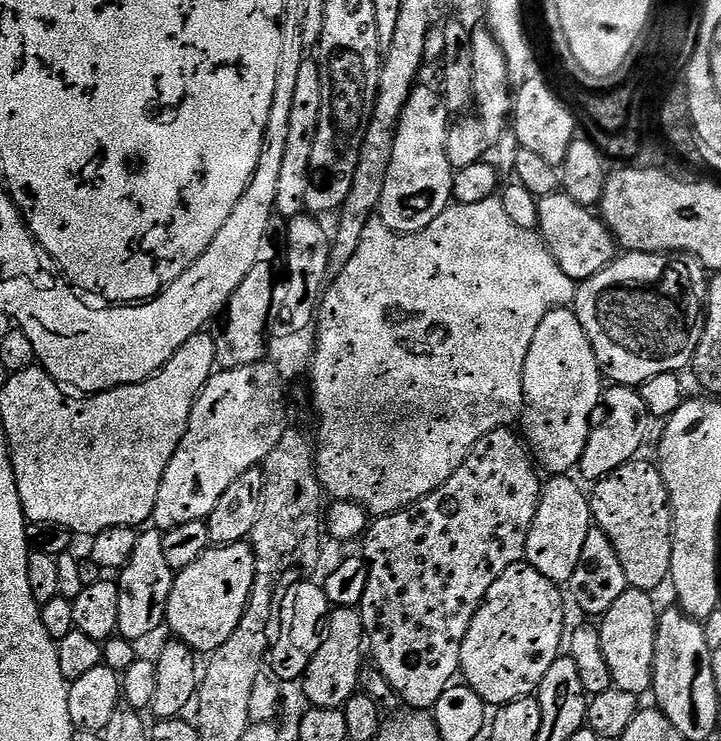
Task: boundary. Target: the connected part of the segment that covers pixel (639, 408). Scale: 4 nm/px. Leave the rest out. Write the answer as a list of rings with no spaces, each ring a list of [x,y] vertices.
[[[605,387],[602,392],[602,404],[605,409],[608,407],[608,413],[593,423],[592,432],[586,442],[586,450],[582,450],[582,458],[578,465],[578,472],[581,472],[589,482],[600,480],[618,466],[637,459],[641,455],[640,447],[644,444],[644,435],[647,434],[650,423],[646,402],[642,402],[635,387]]]

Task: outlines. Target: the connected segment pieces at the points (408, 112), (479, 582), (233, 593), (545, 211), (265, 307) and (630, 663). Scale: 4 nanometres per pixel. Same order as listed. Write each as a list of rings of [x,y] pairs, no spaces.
[[[413,87],[400,110],[392,161],[382,186],[378,219],[395,232],[420,232],[453,203],[454,170],[446,150],[450,113],[443,95],[432,88]]]
[[[511,427],[490,430],[475,446],[466,454],[462,466],[442,482],[430,494],[426,494],[420,500],[415,500],[407,508],[400,508],[385,516],[377,516],[369,523],[363,537],[364,551],[362,556],[368,563],[369,582],[366,584],[365,594],[358,605],[360,620],[364,623],[364,635],[370,656],[374,659],[374,666],[384,675],[386,682],[390,682],[393,693],[408,703],[407,707],[412,710],[435,709],[438,698],[447,688],[452,687],[460,672],[460,655],[462,654],[462,642],[466,638],[466,630],[470,630],[470,622],[474,614],[480,608],[480,603],[486,598],[490,586],[498,582],[498,578],[512,564],[519,564],[525,559],[524,551],[530,534],[530,526],[536,517],[536,511],[540,505],[540,493],[542,491],[541,473],[526,447],[525,441],[519,435],[512,433]]]
[[[251,543],[208,547],[198,559],[190,562],[190,566],[175,573],[168,599],[166,628],[196,654],[217,652],[226,638],[238,630],[255,577],[256,559]]]
[[[562,190],[539,197],[538,222],[543,247],[562,266],[562,271],[574,281],[589,280],[610,266],[618,255],[618,241],[593,209],[584,208]]]
[[[262,256],[239,283],[238,290],[230,294],[228,305],[225,306],[219,321],[220,329],[215,329],[216,363],[221,369],[250,366],[269,355],[268,319],[272,316],[275,288],[274,268],[267,257]]]
[[[628,587],[622,594],[622,598],[618,598],[618,602],[614,602],[614,606],[610,606],[610,610],[604,612],[598,624],[602,638],[602,654],[606,654],[606,663],[610,665],[614,687],[618,690],[626,690],[638,698],[643,697],[643,692],[648,694],[652,690],[652,671],[654,670],[654,654],[656,653],[656,622],[658,619],[658,607],[656,608],[652,599],[654,599],[653,593]]]

